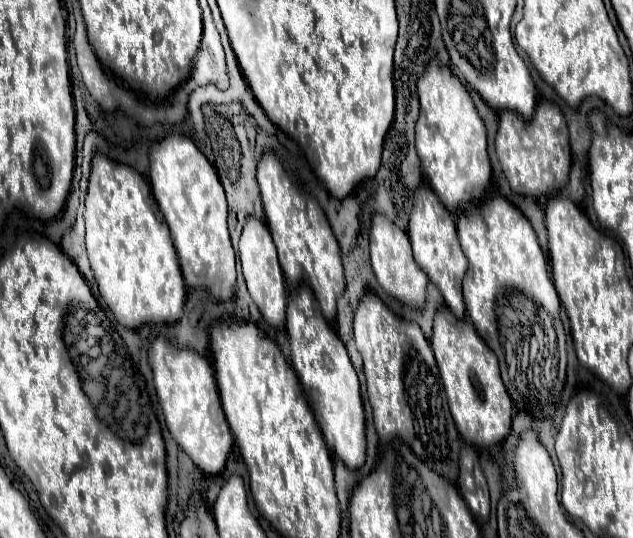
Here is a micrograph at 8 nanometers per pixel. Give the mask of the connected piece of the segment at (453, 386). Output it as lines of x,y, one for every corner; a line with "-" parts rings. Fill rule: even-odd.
440,307
434,315
430,345
448,395
450,413
462,439
478,449
502,443
512,427
512,399
502,385
498,359
478,337
474,325
456,319
448,307

